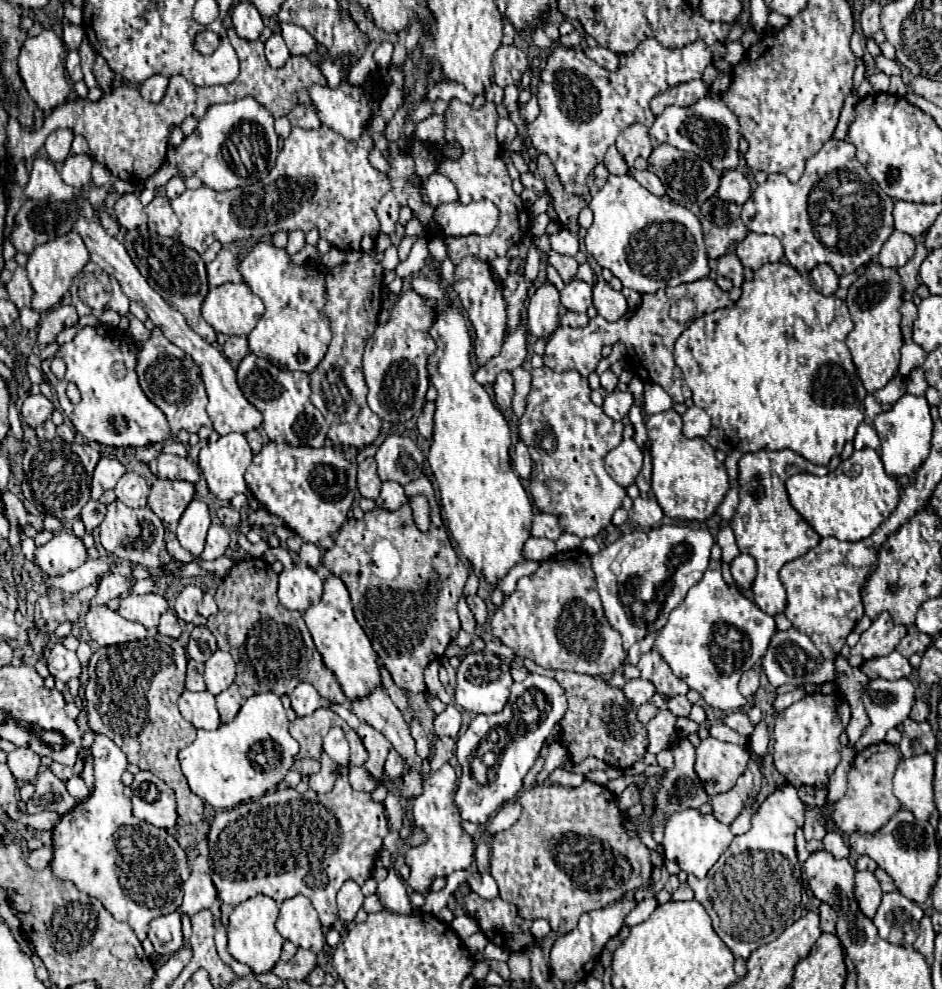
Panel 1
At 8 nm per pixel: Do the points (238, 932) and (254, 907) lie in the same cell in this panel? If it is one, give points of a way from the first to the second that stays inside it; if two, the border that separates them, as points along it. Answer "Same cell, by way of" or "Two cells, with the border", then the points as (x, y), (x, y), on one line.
Same cell, by way of (250, 922)

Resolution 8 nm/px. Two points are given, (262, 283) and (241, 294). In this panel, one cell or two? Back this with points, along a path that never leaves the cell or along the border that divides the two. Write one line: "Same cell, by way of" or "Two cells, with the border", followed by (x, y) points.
Two cells, with the border (242, 281), (251, 288), (253, 294), (261, 298), (264, 304), (264, 314), (248, 336)

